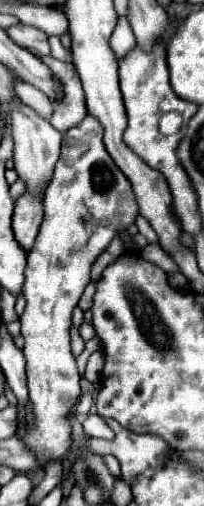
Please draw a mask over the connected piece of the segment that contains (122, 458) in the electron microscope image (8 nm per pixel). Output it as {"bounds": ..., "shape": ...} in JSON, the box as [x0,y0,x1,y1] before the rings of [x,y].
{"bounds":[87,419,169,483],"shape":[[[105,419],[107,425],[115,431],[115,439],[113,441],[105,441],[105,439],[90,438],[87,451],[98,455],[111,453],[113,457],[117,457],[121,471],[123,471],[123,479],[127,483],[131,483],[141,471],[143,471],[143,461],[145,457],[157,457],[163,453],[169,453],[169,445],[155,435],[135,435],[127,429],[123,429],[117,421],[113,419]]]}

